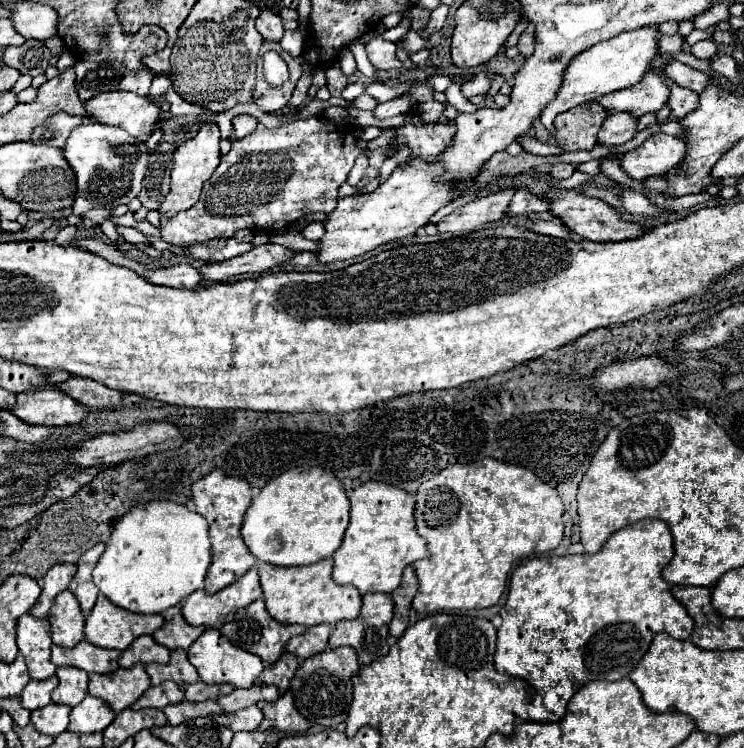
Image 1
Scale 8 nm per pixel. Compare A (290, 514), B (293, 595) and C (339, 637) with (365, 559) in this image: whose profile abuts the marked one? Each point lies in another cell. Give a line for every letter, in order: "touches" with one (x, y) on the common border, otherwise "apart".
A: touches (347, 526)
B: touches (342, 584)
C: touches (377, 591)

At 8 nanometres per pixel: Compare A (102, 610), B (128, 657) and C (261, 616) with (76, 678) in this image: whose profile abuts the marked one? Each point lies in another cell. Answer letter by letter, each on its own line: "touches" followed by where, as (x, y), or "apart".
A: apart
B: apart
C: apart

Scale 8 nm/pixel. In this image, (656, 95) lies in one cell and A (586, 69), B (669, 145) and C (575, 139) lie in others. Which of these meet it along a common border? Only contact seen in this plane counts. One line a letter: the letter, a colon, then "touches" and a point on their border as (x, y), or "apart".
A: touches (624, 87)
B: apart
C: touches (602, 106)

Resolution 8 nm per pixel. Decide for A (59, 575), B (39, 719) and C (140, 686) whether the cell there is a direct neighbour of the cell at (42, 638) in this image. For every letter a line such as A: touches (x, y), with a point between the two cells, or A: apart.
A: touches (37, 617)
B: apart
C: apart

